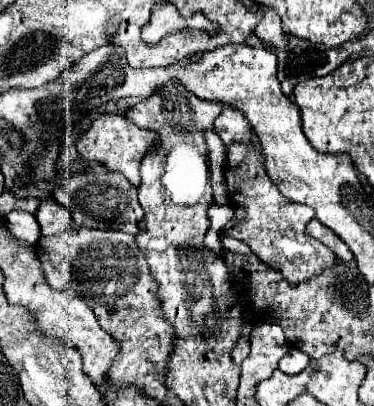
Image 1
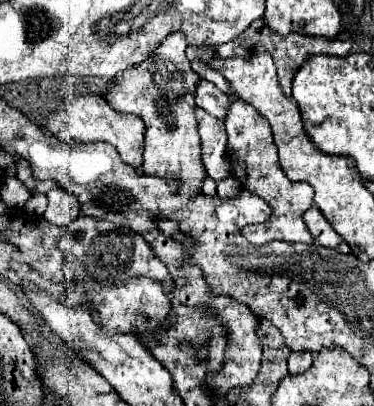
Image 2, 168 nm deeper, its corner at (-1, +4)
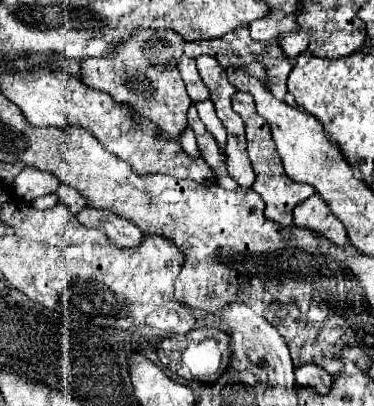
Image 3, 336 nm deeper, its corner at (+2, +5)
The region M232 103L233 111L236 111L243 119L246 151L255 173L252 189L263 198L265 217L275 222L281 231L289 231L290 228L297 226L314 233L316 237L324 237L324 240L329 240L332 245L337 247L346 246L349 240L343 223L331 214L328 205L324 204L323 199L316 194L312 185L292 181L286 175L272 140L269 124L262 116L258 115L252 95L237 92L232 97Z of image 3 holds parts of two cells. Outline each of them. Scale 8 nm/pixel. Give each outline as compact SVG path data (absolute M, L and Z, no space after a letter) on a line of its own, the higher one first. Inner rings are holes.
M237 92L232 97L232 103L233 111L236 111L241 119L243 119L246 135L246 151L253 172L255 173L255 181L253 182L252 189L263 198L265 217L275 222L281 231L289 231L290 228L294 227L293 212L295 206L309 199L311 195L316 194L316 191L312 185L292 181L286 175L282 161L272 140L269 124L262 116L258 115L252 95Z
M313 194L299 205L293 212L294 226L307 229L316 237L324 237L332 245L337 247L346 246L349 243L347 232L343 223L331 214L328 205L318 194Z

